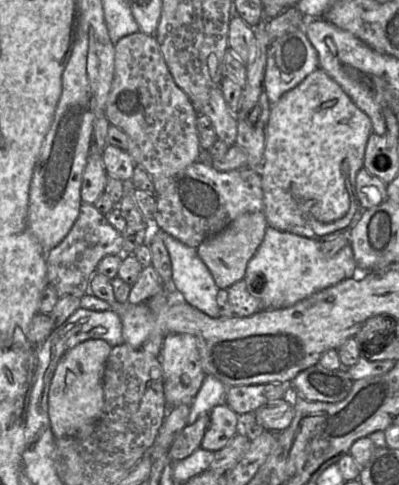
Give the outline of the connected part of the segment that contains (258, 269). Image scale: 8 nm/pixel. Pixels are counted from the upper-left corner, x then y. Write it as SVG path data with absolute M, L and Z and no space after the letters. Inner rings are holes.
M267 226L264 239L254 256L248 262L246 273L243 278L248 291L262 302L264 310L291 307L325 288L358 275L358 267L350 244L344 246L332 258L327 258L321 253L320 243L318 239L303 237L290 232L283 232ZM258 278L264 279L261 291L259 292L255 291L253 288Z

